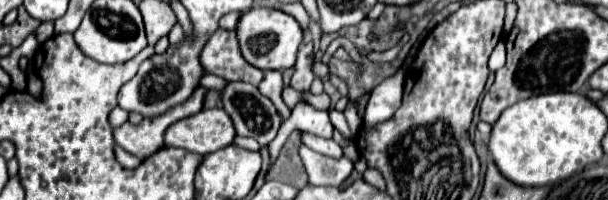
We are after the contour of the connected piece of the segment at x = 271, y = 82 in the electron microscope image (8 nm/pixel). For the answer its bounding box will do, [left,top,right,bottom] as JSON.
[258,72,290,118]

